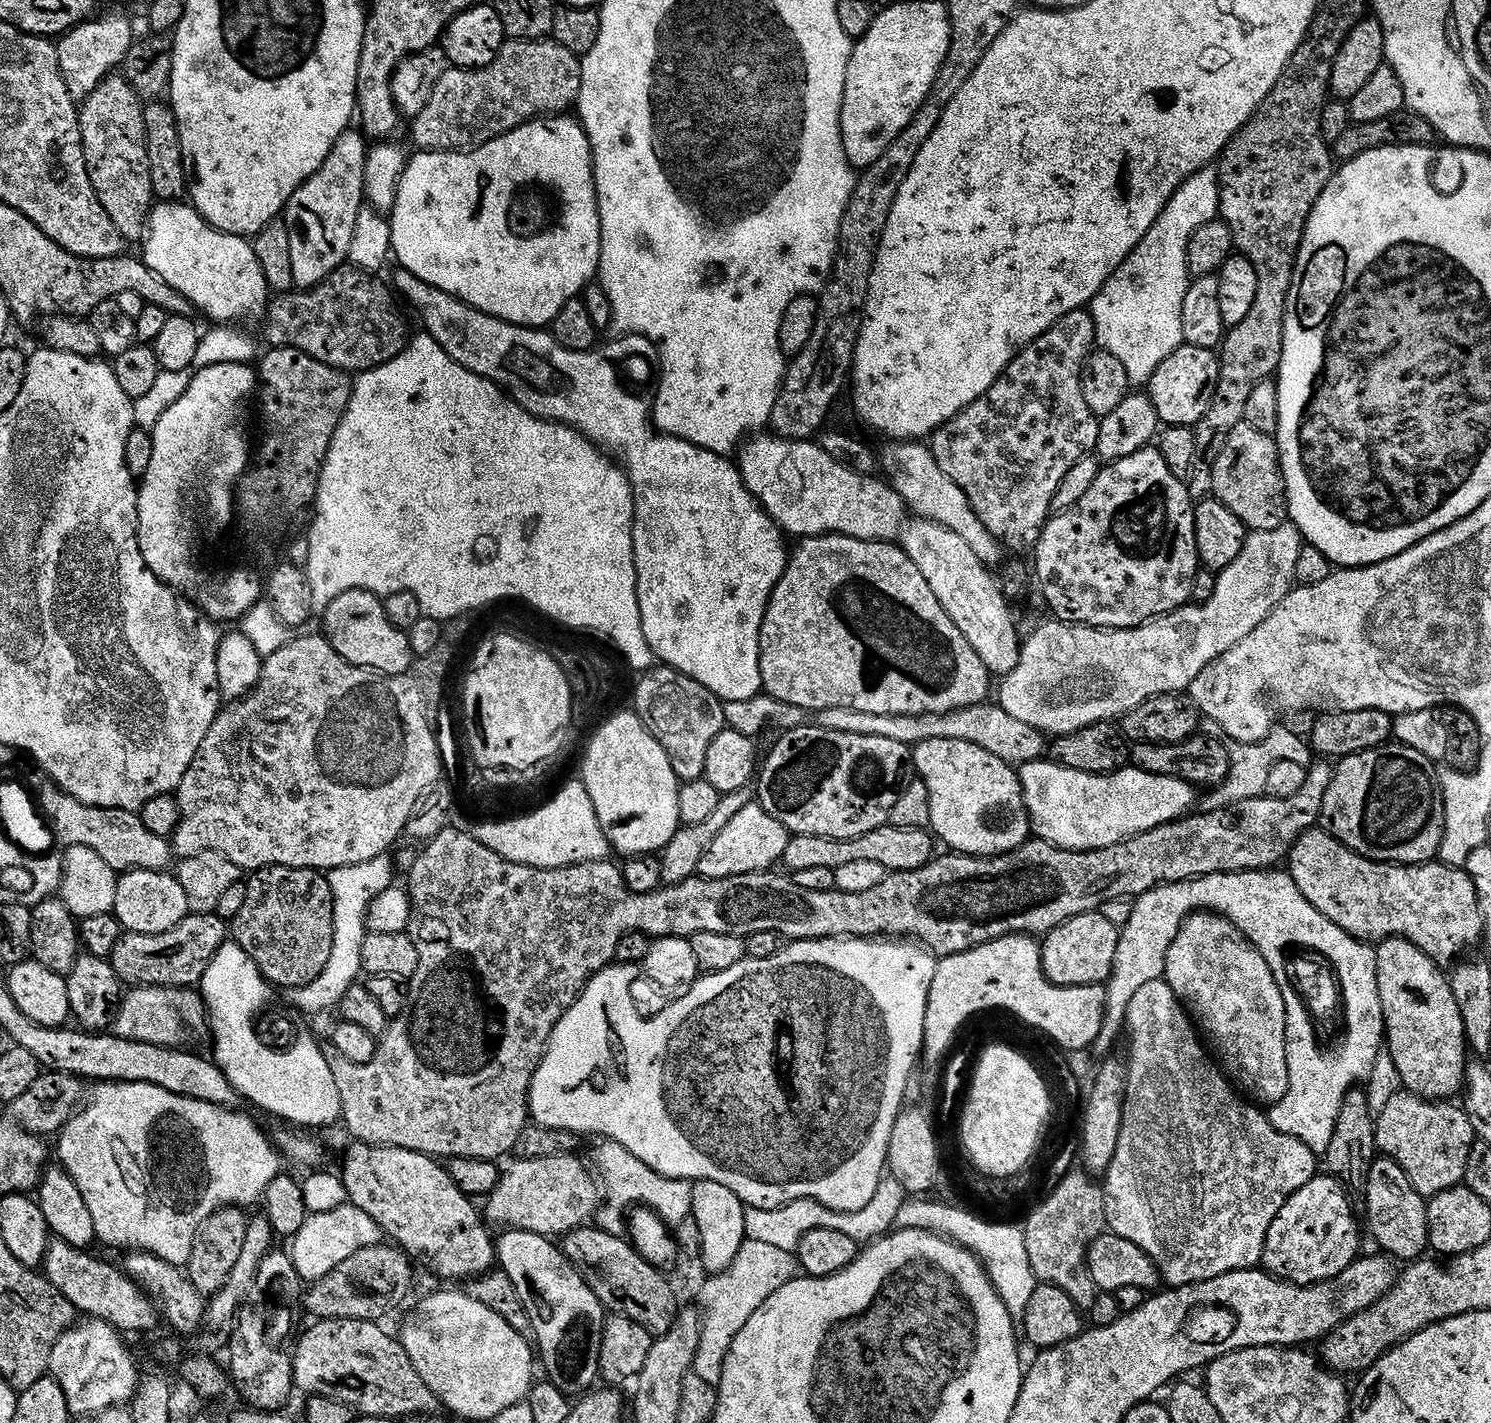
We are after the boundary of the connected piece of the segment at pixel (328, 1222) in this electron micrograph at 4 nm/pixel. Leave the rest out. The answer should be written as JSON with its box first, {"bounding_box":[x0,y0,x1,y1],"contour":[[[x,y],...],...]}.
{"bounding_box":[290,1207,382,1282],"contour":[[[352,1207],[333,1212],[331,1215],[309,1215],[305,1224],[298,1230],[291,1241],[290,1255],[301,1281],[315,1282],[326,1278],[326,1274],[342,1266],[342,1262],[346,1262],[350,1254],[358,1254],[358,1250],[381,1243],[382,1233],[370,1214],[364,1212],[363,1207]]]}

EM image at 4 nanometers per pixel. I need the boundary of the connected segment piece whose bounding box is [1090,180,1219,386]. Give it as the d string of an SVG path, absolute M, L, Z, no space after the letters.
M1187 180L1180 184L1180 190L1172 195L1169 205L1164 208L1159 219L1147 232L1140 247L1132 253L1126 265L1126 271L1115 282L1109 283L1090 305L1099 339L1101 341L1104 339L1103 347L1124 363L1129 385L1132 386L1136 386L1136 384L1147 385L1155 372L1162 366L1162 362L1169 360L1185 343L1184 311L1190 283L1187 250L1195 232L1219 217L1217 181L1198 181Z

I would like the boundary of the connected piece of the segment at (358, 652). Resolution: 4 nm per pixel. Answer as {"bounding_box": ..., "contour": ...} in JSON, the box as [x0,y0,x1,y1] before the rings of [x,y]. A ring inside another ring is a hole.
{"bounding_box":[323,588,414,673],"contour":[[[360,588],[350,590],[346,594],[338,594],[334,602],[323,609],[323,635],[334,646],[334,650],[346,662],[363,668],[373,668],[379,672],[407,673],[414,661],[408,632],[394,626],[384,609],[381,597],[373,592],[364,592]]]}

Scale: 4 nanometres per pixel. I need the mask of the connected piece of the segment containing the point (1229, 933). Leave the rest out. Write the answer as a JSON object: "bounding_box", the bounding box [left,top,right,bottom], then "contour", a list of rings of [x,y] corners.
{"bounding_box":[1163,910,1288,1102],"contour":[[[1197,910],[1184,921],[1169,948],[1163,979],[1168,981],[1177,998],[1190,1009],[1203,1035],[1220,1047],[1225,1060],[1223,1063],[1232,1067],[1231,1075],[1237,1081],[1240,1079],[1254,1095],[1280,1102],[1288,1086],[1286,1003],[1275,974],[1260,949],[1227,916],[1212,910]]]}

